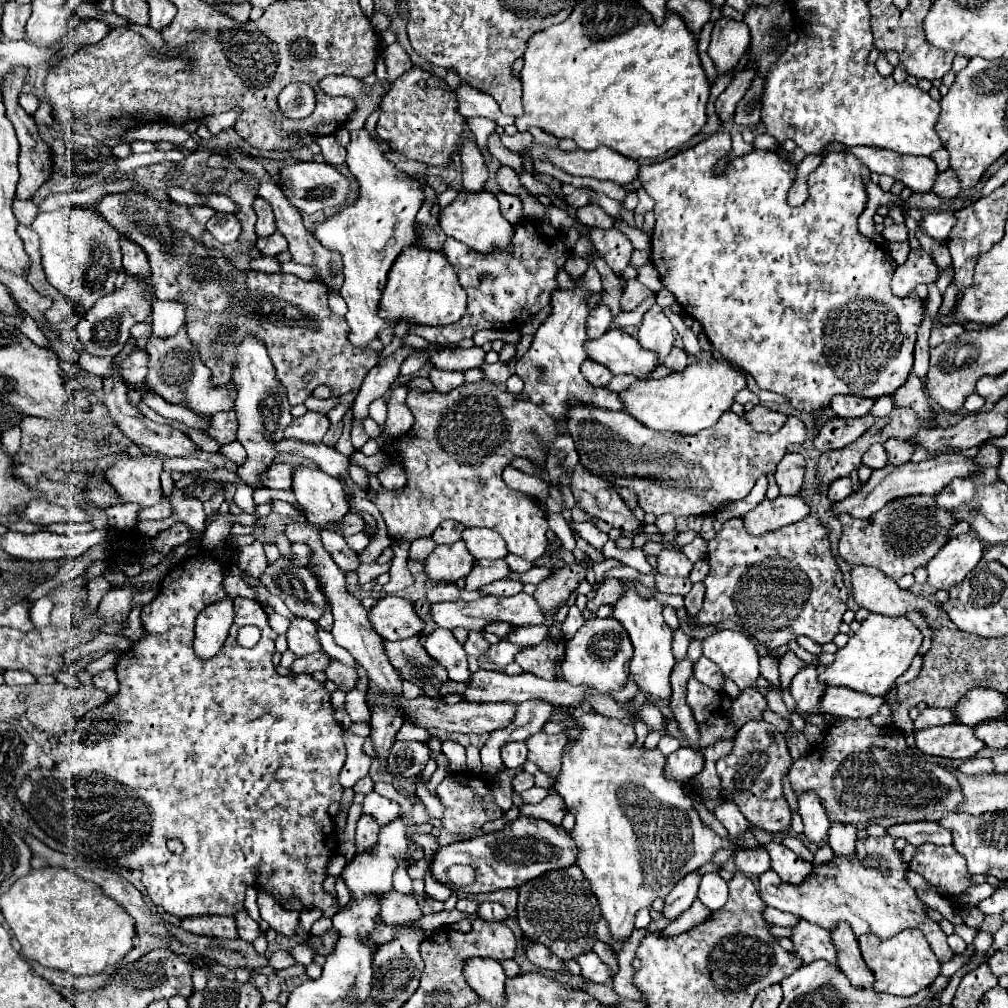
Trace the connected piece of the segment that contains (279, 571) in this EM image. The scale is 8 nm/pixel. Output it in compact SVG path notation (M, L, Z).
M279 556L275 562L269 562L261 582L271 594L279 596L291 612L309 620L321 618L325 596L309 568L295 566L293 560Z

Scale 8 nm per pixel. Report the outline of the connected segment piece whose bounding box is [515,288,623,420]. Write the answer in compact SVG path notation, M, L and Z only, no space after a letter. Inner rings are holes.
M575 288L573 292L557 292L553 296L553 312L551 316L539 326L535 332L535 340L529 348L529 352L517 360L515 364L515 374L525 382L525 392L529 394L531 402L541 406L551 418L559 420L565 418L565 412L569 408L569 400L575 398L579 402L587 402L599 408L607 410L623 410L623 404L619 402L619 396L615 392L609 392L605 388L591 388L591 384L583 378L579 366L587 358L583 344L587 340L585 334L585 318L589 314L585 298L589 292L583 288Z

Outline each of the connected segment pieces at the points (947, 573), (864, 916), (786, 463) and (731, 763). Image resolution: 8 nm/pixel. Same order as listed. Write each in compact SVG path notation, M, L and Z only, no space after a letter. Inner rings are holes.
M975 532L959 534L951 538L939 554L929 560L927 582L935 586L937 590L951 590L955 584L963 582L967 572L977 566L977 562L983 558L985 542L977 538Z
M889 834L857 840L855 858L833 858L831 864L817 866L815 874L811 874L811 882L803 882L803 886L787 886L787 882L779 882L779 876L773 870L767 870L759 876L761 898L773 908L797 914L821 928L831 928L835 922L845 920L851 924L855 936L871 932L885 940L903 928L919 928L939 962L945 964L953 958L947 936L937 922L925 916L925 904L907 884L907 866L901 862L901 854L893 848L893 842L895 838Z
M785 454L775 470L775 480L777 480L780 495L798 494L803 485L803 476L805 476L803 456L801 454Z
M759 720L747 722L735 742L733 750L717 760L717 772L723 782L723 790L731 802L735 802L741 814L757 828L767 832L781 832L789 822L789 806L783 796L783 778L789 772L793 760L789 756L785 738L775 730L775 726Z

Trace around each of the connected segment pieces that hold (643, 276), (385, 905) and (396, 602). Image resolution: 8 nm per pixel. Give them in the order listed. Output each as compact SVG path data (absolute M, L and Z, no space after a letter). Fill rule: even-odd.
M652 263L637 268L637 279L655 293L663 289L660 274Z
M395 888L387 894L381 894L381 912L379 918L389 926L407 926L423 918L421 906L417 904L415 894L399 894Z
M387 596L381 598L371 610L369 610L371 624L385 640L403 640L411 636L421 636L425 624L417 616L413 602L399 598L399 596Z

